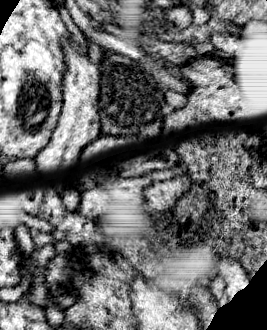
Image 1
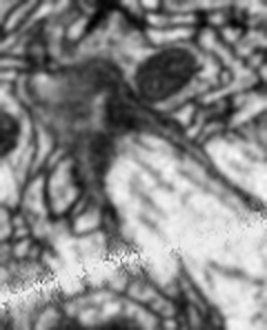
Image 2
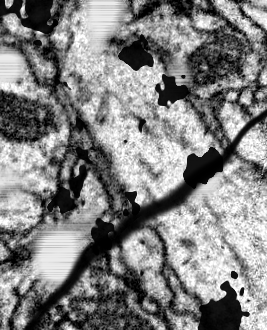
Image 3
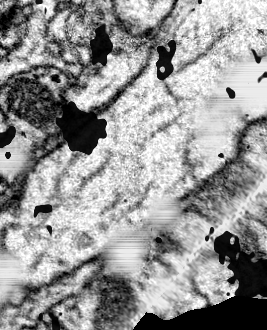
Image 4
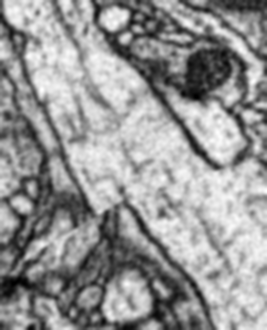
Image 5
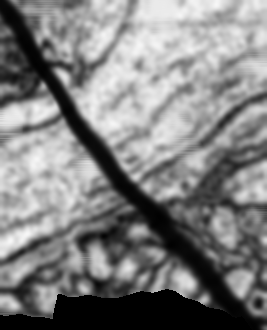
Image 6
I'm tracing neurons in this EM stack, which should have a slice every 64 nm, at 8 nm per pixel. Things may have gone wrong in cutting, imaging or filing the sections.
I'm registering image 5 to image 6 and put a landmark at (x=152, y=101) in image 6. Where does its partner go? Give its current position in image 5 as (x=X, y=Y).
(x=218, y=209)

